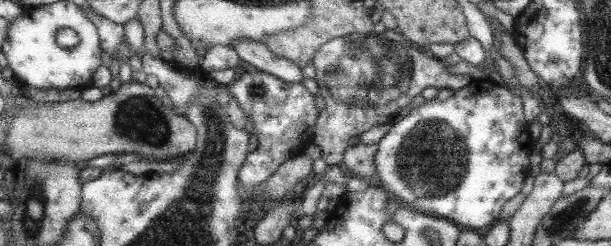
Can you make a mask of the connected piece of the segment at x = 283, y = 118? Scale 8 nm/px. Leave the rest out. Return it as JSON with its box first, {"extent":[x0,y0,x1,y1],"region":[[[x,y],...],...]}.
{"extent":[229,70,317,189],"region":[[[257,70],[257,73],[247,72],[239,81],[229,84],[230,90],[240,100],[241,106],[251,116],[255,135],[258,136],[259,145],[246,159],[241,168],[240,181],[246,189],[265,183],[271,178],[281,165],[291,157],[313,144],[313,129],[317,119],[317,107],[313,95],[305,89],[302,83],[287,83],[268,72]]]}

